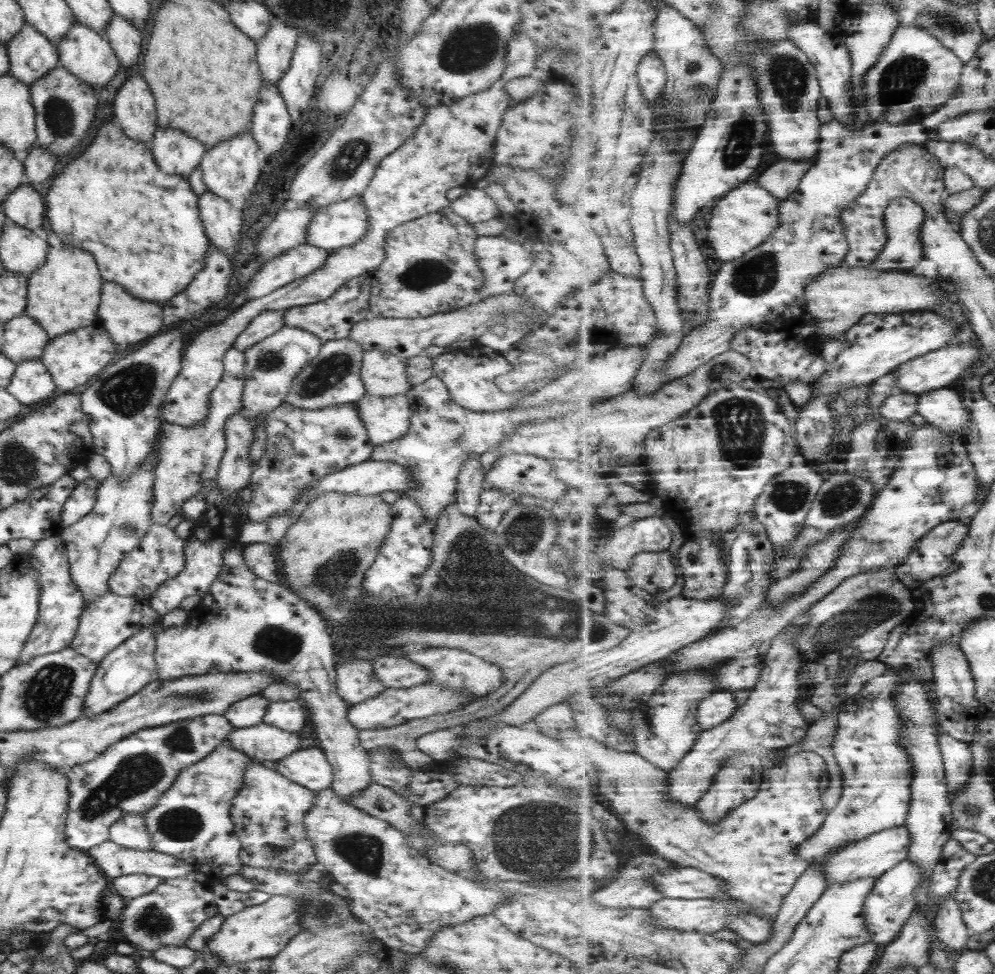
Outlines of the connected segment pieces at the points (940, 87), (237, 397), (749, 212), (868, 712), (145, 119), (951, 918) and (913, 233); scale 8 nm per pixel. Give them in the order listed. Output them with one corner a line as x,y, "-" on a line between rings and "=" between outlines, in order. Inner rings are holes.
901,24
880,61
864,78
865,106
879,123
922,122
956,96
964,62
928,30
=
228,348
222,356
222,376
210,392
208,411
205,418
194,426
179,426
162,421
157,440
158,461
153,471
152,505
150,518
152,524
166,525
177,514
181,505
194,494
204,494
216,488
219,461
226,447
224,439
225,421
241,408
243,390
243,369
245,358
242,352
=
749,182
728,192
716,201
707,222
708,242
717,258
723,262
737,261
749,251
761,247
771,234
781,226
778,198
765,190
758,182
=
888,667
884,676
880,676
866,682
866,685
857,694
847,697
842,703
839,714
839,730
833,742
835,759
843,771
843,796
837,806
828,814
824,825
797,850
797,855
805,861
815,862
820,857
825,857
835,847
843,845
849,840
867,838
872,834
893,827
901,827
908,820
910,806
912,804
913,774
912,760
909,752
901,747
905,740
905,719
901,717
901,708
896,704
896,698
900,694
900,675
891,667
=
131,76
122,82
121,86
115,86
113,120
127,138
147,142
155,130
153,96
141,76
=
949,895
940,902
939,912
935,918
936,934
948,949
961,953
973,946
975,937
968,929
960,903
954,895
=
906,196
897,197
886,210
885,228
890,236
885,250
879,258
869,267
870,269
883,271
905,271
911,269
925,257
925,245
921,239
921,228
925,220
924,208
911,198

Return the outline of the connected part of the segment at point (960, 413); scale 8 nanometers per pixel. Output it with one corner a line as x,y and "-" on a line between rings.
947,387
923,393
917,405
917,412
927,423
953,433
959,441
966,436
968,424
972,421
972,412
965,406
962,396
957,390

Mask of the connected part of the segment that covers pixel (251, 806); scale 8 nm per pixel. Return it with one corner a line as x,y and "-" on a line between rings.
252,761
243,769
241,787
234,794
229,818
241,850
239,862
253,868
273,868
297,872
317,864
313,846
303,828
303,817
313,804
314,794

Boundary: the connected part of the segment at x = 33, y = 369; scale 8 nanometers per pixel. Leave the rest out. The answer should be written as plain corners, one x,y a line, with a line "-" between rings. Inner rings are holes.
37,357
16,364
4,389
25,409
29,409
46,404
53,397
54,382

